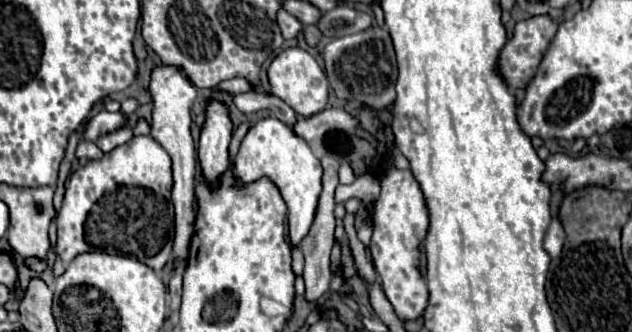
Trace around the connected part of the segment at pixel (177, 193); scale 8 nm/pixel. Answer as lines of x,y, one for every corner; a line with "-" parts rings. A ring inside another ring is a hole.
160,64
152,70
150,76
150,94
152,94
152,138
170,154
172,158
172,202
174,202
174,228
176,228
176,240
172,246
174,264
188,258
190,238
194,232
194,174
196,174
196,148
190,134
190,108
196,98
196,86
184,76
182,68
178,66
166,66

